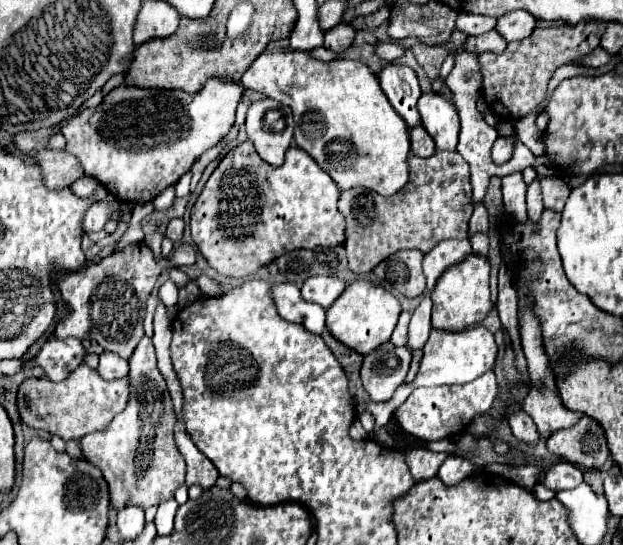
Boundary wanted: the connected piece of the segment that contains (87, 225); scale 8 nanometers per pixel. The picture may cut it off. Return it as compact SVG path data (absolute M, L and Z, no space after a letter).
M94 203L82 217L82 233L92 233L92 231L102 231L104 223L108 221L110 207L104 203Z

